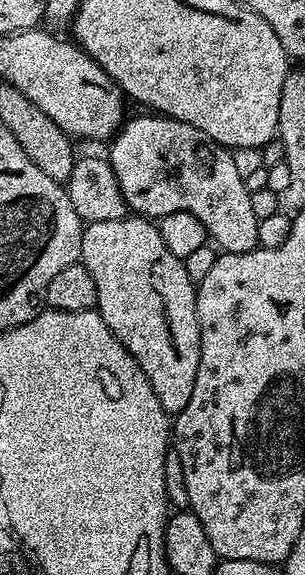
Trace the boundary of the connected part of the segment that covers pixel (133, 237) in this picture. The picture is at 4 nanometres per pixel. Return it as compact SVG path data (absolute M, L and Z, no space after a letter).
M129 214L123 220L85 224L81 234L80 263L84 264L86 270L91 274L91 278L95 278L95 290L97 291L96 311L101 313L103 322L107 322L111 334L115 334L118 342L133 355L135 362L143 370L147 382L151 382L151 390L155 390L155 398L159 398L163 410L170 414L181 412L183 406L187 406L187 402L191 398L191 390L195 390L195 374L199 370L199 354L201 353L201 327L197 321L197 290L195 282L187 274L185 261L175 258L175 254L171 254L171 250L167 250L167 246L163 246L161 229L152 219Z

